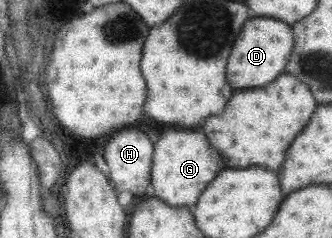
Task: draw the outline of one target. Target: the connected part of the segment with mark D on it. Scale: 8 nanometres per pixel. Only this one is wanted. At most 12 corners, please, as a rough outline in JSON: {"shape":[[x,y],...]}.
{"shape":[[246,23],[230,57],[238,89],[272,83],[286,67],[290,25]]}

